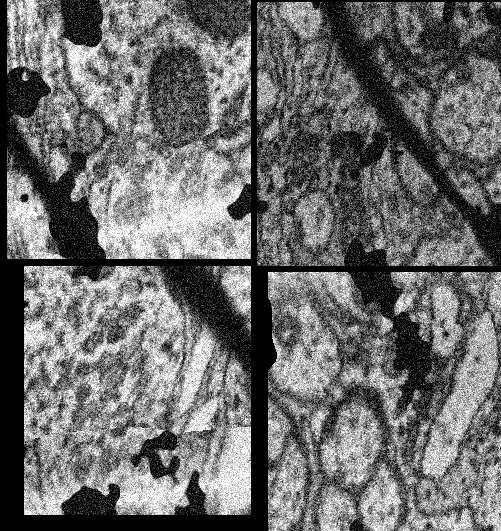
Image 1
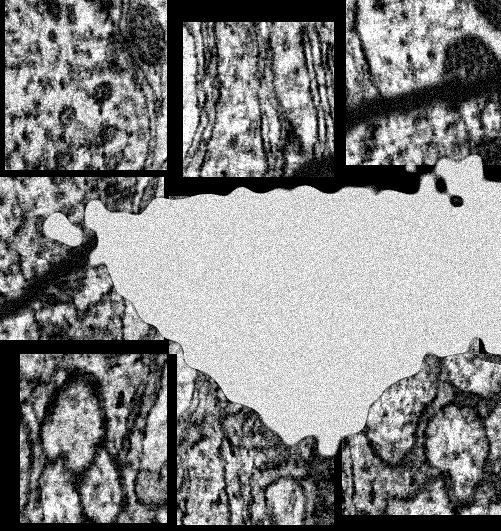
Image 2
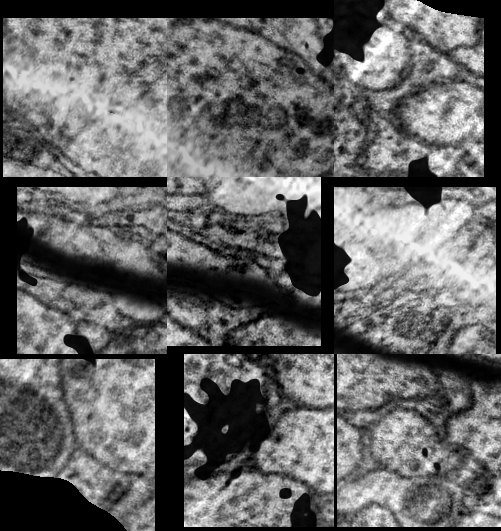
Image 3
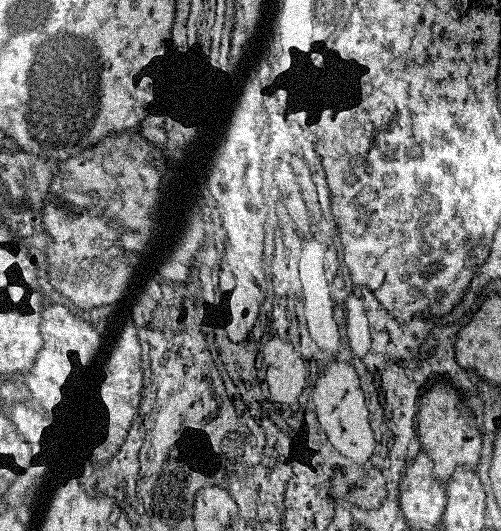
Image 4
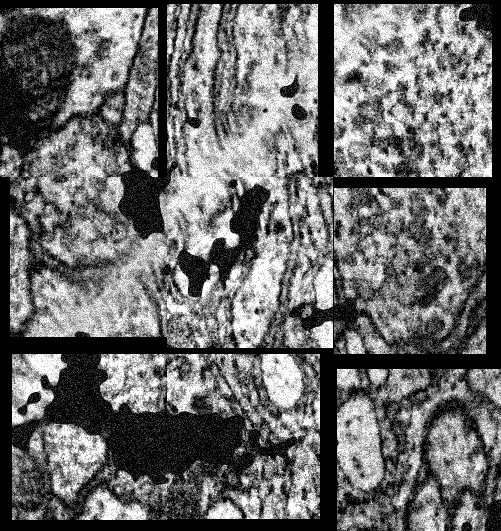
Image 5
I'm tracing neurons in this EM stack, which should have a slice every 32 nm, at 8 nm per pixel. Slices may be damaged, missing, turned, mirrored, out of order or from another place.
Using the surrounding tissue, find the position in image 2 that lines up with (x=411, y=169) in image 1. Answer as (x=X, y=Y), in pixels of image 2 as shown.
(x=379, y=433)

